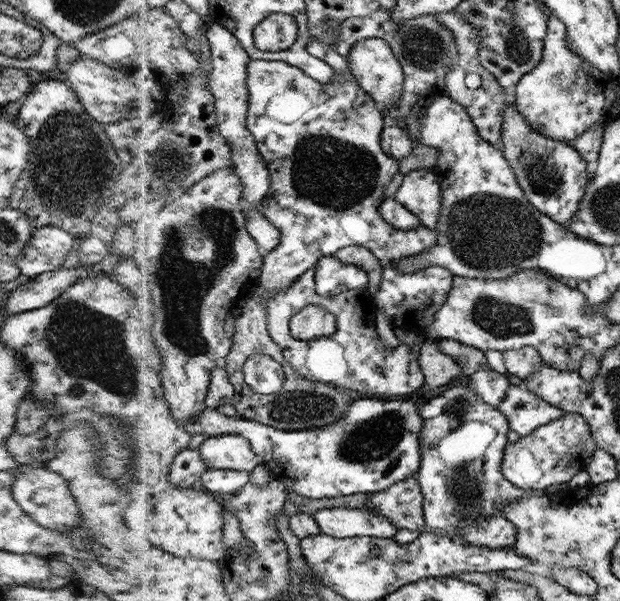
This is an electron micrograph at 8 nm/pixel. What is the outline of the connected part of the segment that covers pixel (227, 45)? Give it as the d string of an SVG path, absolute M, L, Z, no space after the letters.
M215 22L214 25L208 29L207 35L209 37L211 47L213 47L212 63L214 67L211 86L217 97L219 115L218 125L222 134L226 136L226 139L232 145L232 150L234 153L234 166L236 166L236 172L238 172L238 175L241 177L242 183L244 184L244 195L242 198L244 210L246 211L247 205L252 206L252 208L260 208L265 202L267 195L270 194L271 187L273 186L273 177L270 170L270 164L260 151L255 135L248 127L248 116L250 113L248 72L250 62L253 58L249 55L249 53L247 53L247 49L243 47L243 44L241 44L239 38L237 38L237 36L235 36L235 34L233 34L233 32L231 32L231 30L229 30L226 26Z

